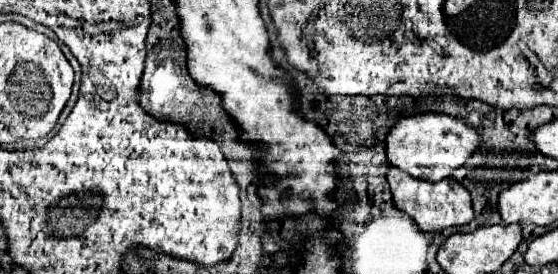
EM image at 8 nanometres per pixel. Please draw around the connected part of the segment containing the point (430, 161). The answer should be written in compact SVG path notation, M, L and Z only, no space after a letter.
M422 113L412 117L402 117L390 129L386 137L388 163L406 171L412 177L426 181L442 181L452 175L454 169L462 167L482 145L482 135L468 127L462 119L446 113Z

